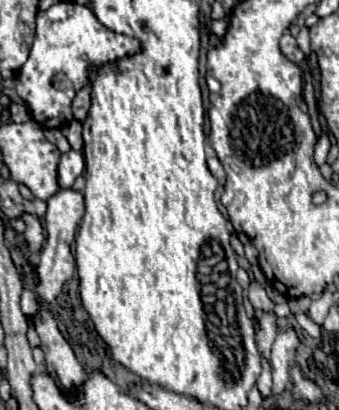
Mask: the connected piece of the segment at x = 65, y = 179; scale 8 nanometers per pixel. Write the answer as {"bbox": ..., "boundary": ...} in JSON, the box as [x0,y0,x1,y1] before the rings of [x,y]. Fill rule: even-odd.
{"bbox":[58,149,84,189],"boundary":[[[70,149],[68,153],[64,153],[60,157],[60,163],[58,163],[58,181],[60,181],[60,189],[66,189],[66,187],[72,187],[74,185],[74,179],[78,175],[84,173],[84,157],[80,151],[74,151]]]}

